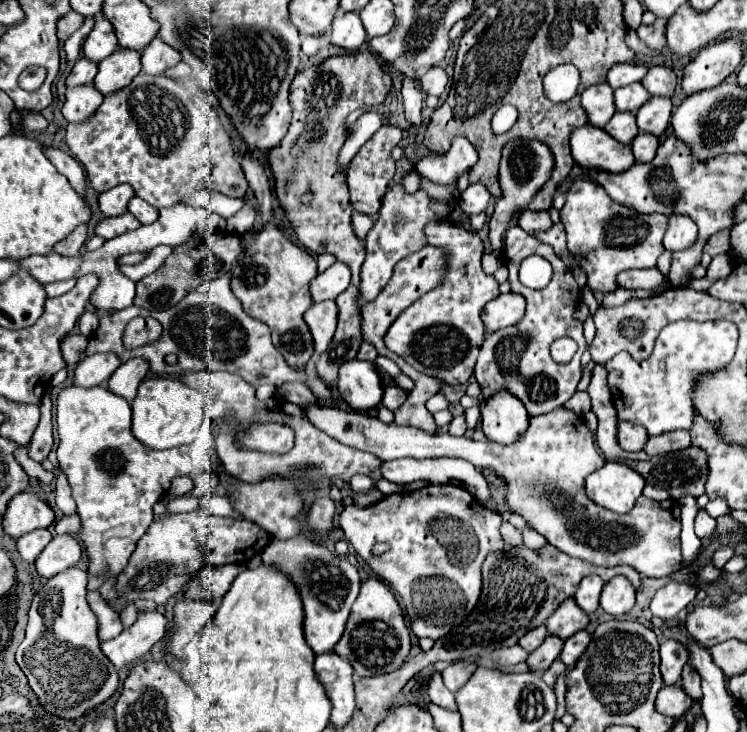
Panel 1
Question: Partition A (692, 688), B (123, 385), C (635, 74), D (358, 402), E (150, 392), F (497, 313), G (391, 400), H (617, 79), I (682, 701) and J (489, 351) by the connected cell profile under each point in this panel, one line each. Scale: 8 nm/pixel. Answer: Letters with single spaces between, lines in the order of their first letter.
A
B
C H
D
E
F
G
I
J

